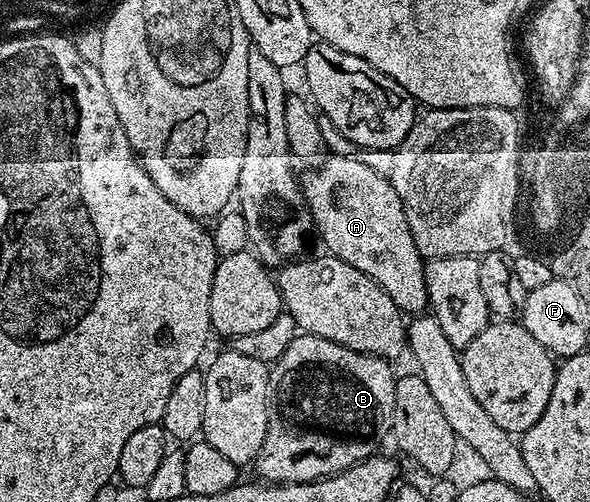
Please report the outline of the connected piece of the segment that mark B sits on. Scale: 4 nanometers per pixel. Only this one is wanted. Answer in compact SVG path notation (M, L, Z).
M299 333L291 341L277 362L272 364L269 373L269 420L267 421L267 437L263 437L263 445L259 449L255 460L255 468L262 480L267 483L310 483L316 479L326 479L338 475L340 471L351 469L357 463L362 463L370 455L378 454L381 438L390 434L395 413L395 385L398 376L393 375L394 364L379 355L368 355L355 349L347 349L347 345L339 345L335 341L327 341L318 335Z

